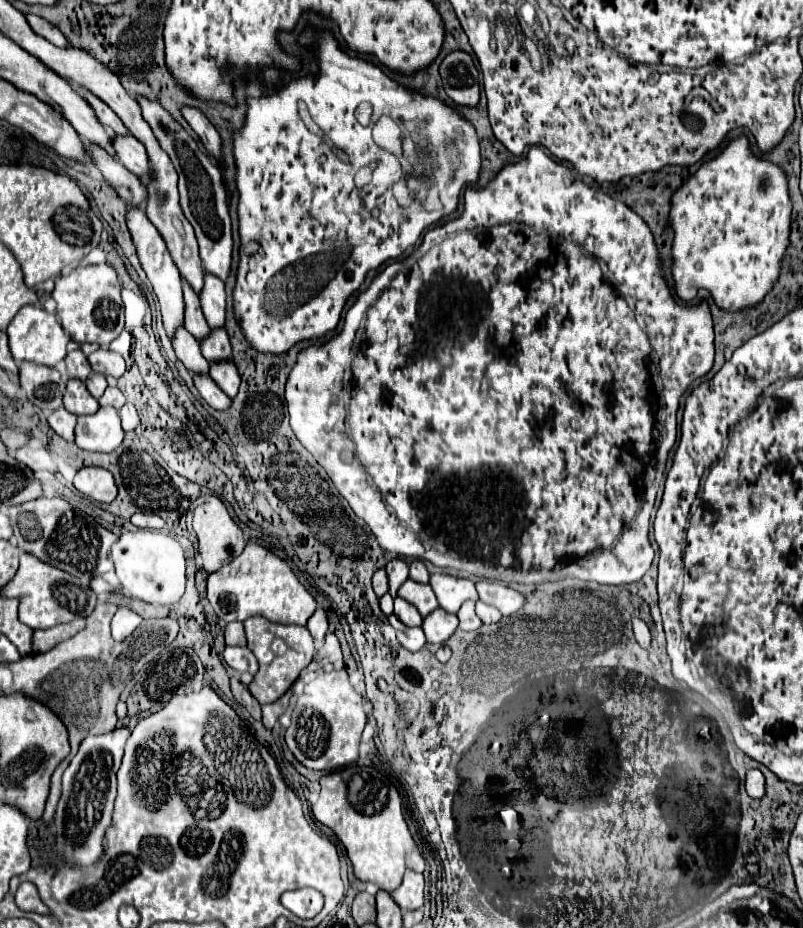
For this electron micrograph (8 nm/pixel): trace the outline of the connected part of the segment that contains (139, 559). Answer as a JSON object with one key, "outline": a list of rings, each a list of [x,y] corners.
{"outline":[[[127,531],[111,547],[111,559],[123,591],[135,599],[171,607],[185,593],[185,553],[173,535],[159,531]]]}

